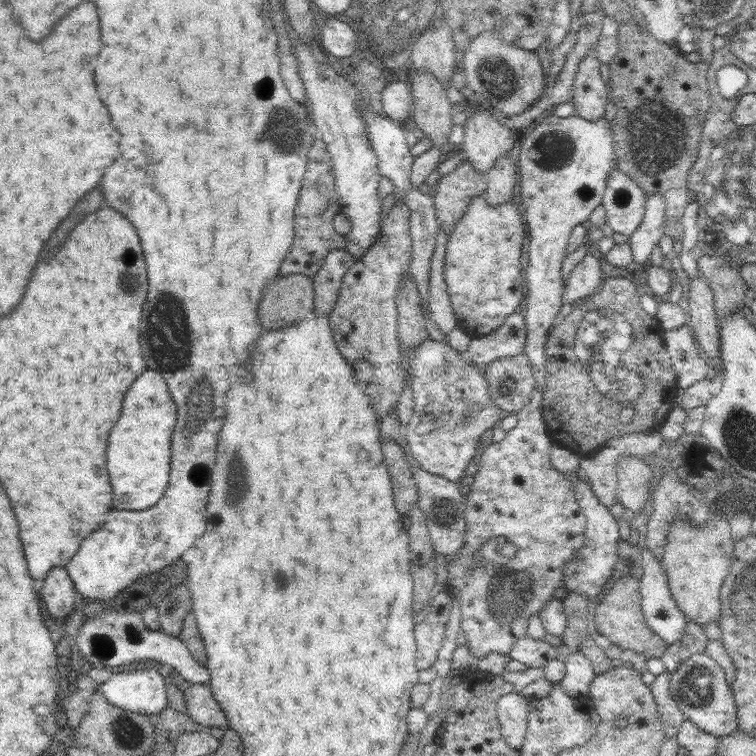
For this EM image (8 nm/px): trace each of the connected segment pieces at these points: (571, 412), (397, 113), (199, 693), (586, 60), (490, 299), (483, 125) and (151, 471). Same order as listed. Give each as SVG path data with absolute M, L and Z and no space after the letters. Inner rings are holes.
M611 276L601 282L599 290L591 296L573 302L571 314L559 318L545 340L545 390L541 400L541 418L551 442L563 444L577 456L587 456L605 446L611 438L631 432L659 430L671 408L677 404L675 394L679 390L663 334L665 330L659 326L659 320L649 318L649 314L641 310L639 296L635 294L631 280ZM627 406L633 408L633 416L627 424L621 424L619 414Z
M389 78L389 84L381 92L381 106L387 118L393 122L403 122L405 118L411 116L413 112L411 88L405 84L405 78L401 78L401 82Z
M191 684L187 690L183 690L185 700L185 714L201 726L201 730L209 728L227 728L227 716L217 704L209 684Z
M593 46L579 62L575 82L573 82L571 100L573 100L575 114L589 122L597 122L605 116L605 104L607 104L607 94L609 94L609 86L599 76L599 66L601 62Z
M473 198L461 216L461 220L455 222L453 232L447 240L445 250L445 262L443 262L443 276L447 294L451 300L451 308L457 316L457 328L461 328L469 336L485 336L497 330L509 314L513 314L519 306L523 306L525 298L525 284L521 276L521 264L519 264L519 248L525 238L523 234L523 218L519 216L519 210L513 202L501 204L497 208L491 208L485 198Z
M479 108L479 112L477 114L471 112L471 116L463 124L463 144L459 146L459 150L465 156L465 160L473 166L473 170L479 176L485 176L501 156L507 156L509 150L513 150L517 140L519 140L519 134L501 126L495 118L491 118L489 112L483 112L483 108Z
M145 370L125 392L121 414L107 440L107 472L113 488L113 506L119 510L147 510L155 504L169 472L169 434L175 422L175 404L159 372Z

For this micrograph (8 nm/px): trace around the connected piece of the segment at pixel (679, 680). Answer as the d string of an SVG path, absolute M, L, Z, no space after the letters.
M693 654L679 664L669 680L669 696L687 720L691 720L699 730L715 738L727 738L739 728L735 700L725 684L725 672L707 654Z

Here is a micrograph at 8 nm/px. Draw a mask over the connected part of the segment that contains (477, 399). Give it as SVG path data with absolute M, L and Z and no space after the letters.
M431 338L409 350L409 358L403 364L407 364L405 368L411 376L409 384L415 404L409 424L403 426L413 458L431 474L467 484L473 470L471 458L477 454L477 446L481 446L479 436L487 428L499 426L505 416L489 398L485 376L477 374L475 364L465 354Z

